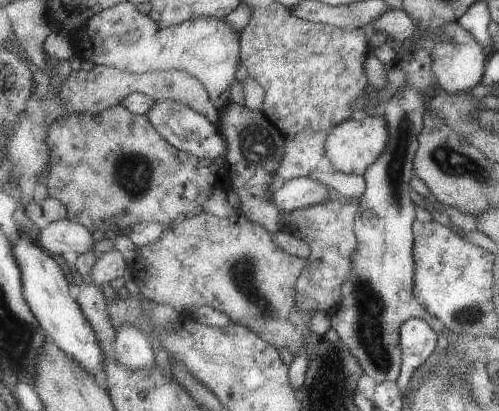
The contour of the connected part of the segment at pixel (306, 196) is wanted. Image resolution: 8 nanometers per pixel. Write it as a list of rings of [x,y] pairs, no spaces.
[[[299,177],[286,182],[279,190],[270,196],[277,208],[283,211],[294,211],[308,206],[319,206],[329,200],[329,187],[317,180],[308,177]]]

